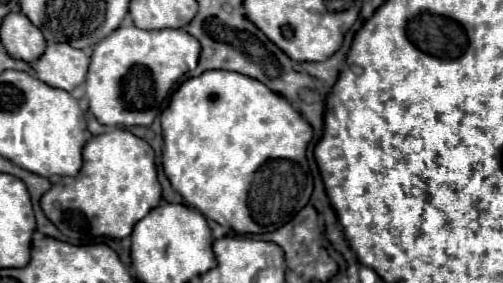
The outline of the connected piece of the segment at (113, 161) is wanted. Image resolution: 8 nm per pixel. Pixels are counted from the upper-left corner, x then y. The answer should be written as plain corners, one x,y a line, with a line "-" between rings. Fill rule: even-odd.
116,128
98,134
84,146
84,164
76,176
64,176
42,194
40,206
46,218
68,238
126,238
134,224
160,204
162,188
156,178
154,150
128,130

